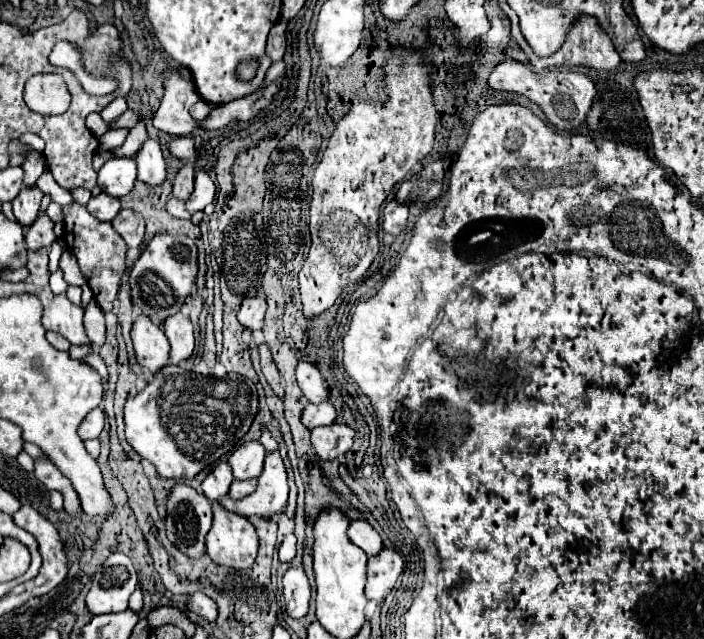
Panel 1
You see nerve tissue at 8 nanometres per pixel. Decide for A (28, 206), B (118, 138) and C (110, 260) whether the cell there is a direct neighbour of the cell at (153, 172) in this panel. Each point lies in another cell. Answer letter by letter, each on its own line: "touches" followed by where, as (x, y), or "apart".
A: apart
B: apart
C: apart

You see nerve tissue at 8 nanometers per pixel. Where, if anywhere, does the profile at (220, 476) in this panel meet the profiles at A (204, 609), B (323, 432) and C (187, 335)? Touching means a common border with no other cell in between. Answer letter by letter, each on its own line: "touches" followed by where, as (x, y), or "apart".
A: apart
B: apart
C: apart

